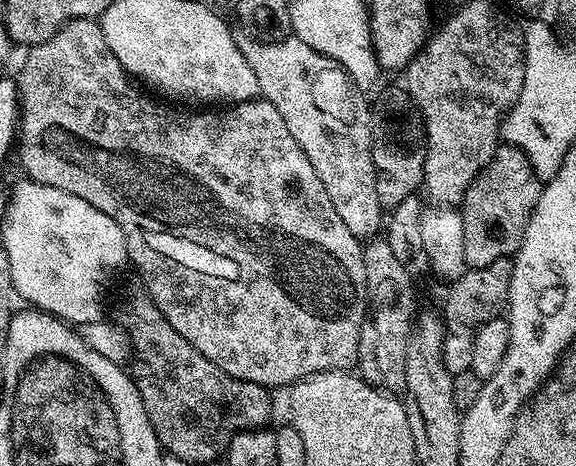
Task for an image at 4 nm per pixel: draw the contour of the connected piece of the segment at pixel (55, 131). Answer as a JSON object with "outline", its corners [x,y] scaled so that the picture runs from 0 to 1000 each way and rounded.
{"outline":[[[163,41],[120,45],[104,67],[92,71],[92,79],[59,94],[49,109],[54,112],[42,122],[40,146],[30,159],[36,240],[30,328],[33,320],[33,341],[47,365],[45,382],[113,406],[113,414],[127,414],[141,423],[141,431],[155,431],[155,440],[203,474],[220,519],[226,571],[241,579],[257,637],[269,648],[286,689],[293,689],[293,697],[300,697],[300,706],[307,706],[307,715],[314,715],[314,723],[321,723],[342,758],[391,792],[391,800],[434,822],[451,822],[465,835],[498,835],[543,800],[609,796],[622,781],[627,697],[641,665],[632,524],[618,504],[606,500],[606,483],[599,483],[585,448],[578,448],[578,431],[571,431],[571,414],[564,414],[564,397],[557,397],[550,363],[536,354],[536,337],[530,337],[523,311],[509,303],[509,285],[495,277],[488,242],[481,242],[464,212],[444,208],[424,221],[403,221],[392,234],[375,236],[380,240],[372,247],[366,234],[319,234],[260,202],[247,204],[210,131],[196,122],[196,105],[182,97],[177,56]]]}

